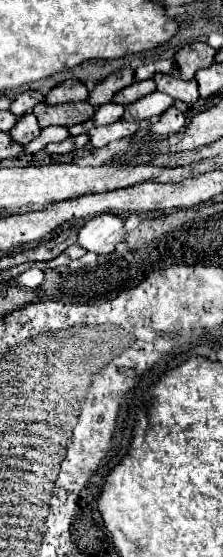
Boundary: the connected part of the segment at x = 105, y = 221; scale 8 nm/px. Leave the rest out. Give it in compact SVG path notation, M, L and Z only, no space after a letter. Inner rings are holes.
M102 213L100 217L92 217L84 227L80 227L78 243L98 255L112 253L118 243L126 239L124 219L120 215Z

